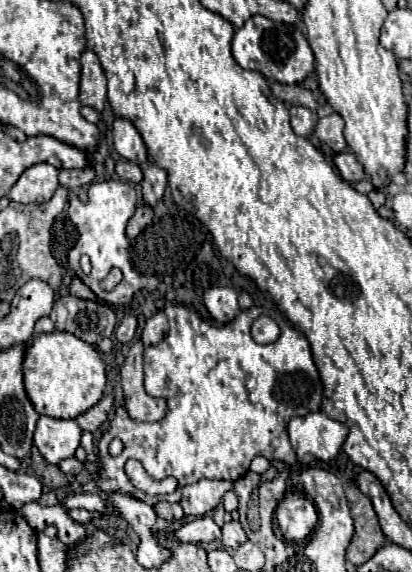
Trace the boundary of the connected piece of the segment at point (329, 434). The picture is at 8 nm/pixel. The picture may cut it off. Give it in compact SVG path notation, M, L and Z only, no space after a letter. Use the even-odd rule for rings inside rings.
M318 411L304 417L292 417L288 433L300 463L312 467L316 463L330 463L338 457L348 437L348 427Z

